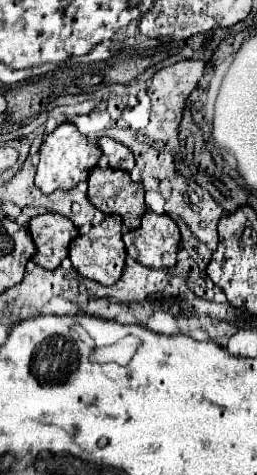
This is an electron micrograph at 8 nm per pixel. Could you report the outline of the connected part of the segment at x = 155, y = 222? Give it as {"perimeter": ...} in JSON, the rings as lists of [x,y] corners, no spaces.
{"perimeter":[[[147,211],[141,227],[123,235],[127,255],[137,263],[153,269],[169,269],[177,263],[177,245],[181,241],[179,227],[169,215]]]}

